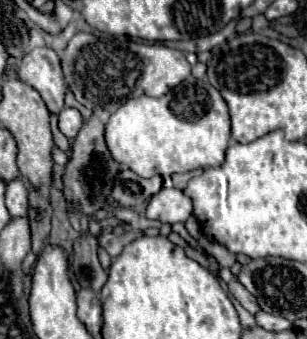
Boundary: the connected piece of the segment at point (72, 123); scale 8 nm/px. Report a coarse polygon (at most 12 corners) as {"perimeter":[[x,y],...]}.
{"perimeter":[[64,107],[58,115],[60,131],[70,141],[84,123],[80,111]]}

